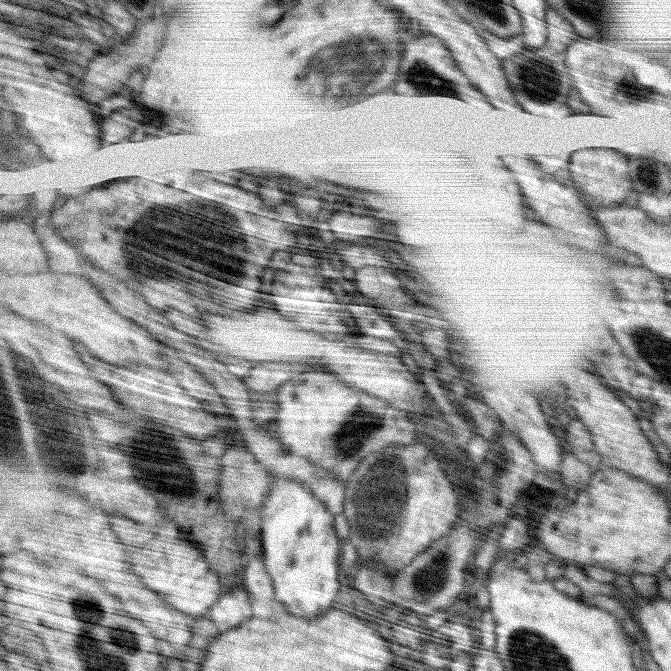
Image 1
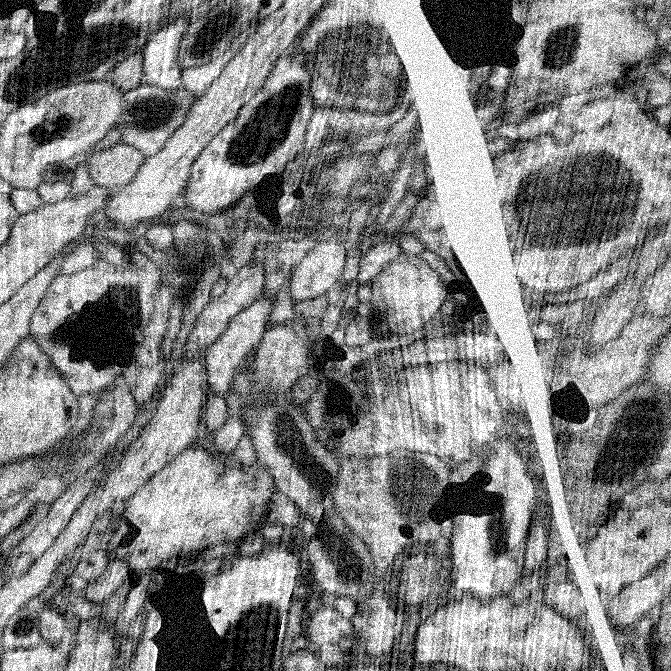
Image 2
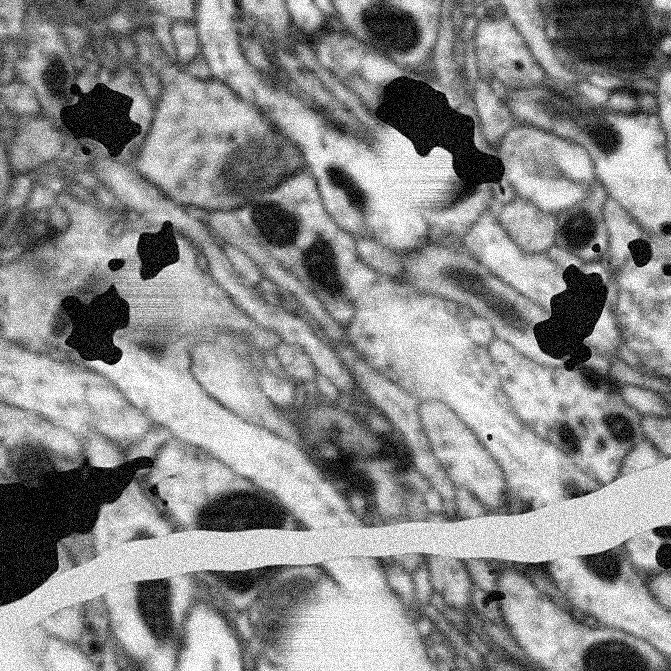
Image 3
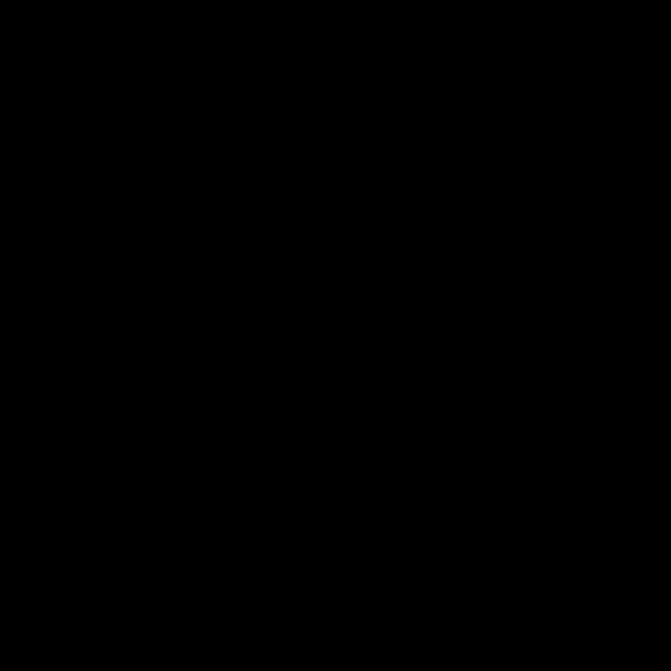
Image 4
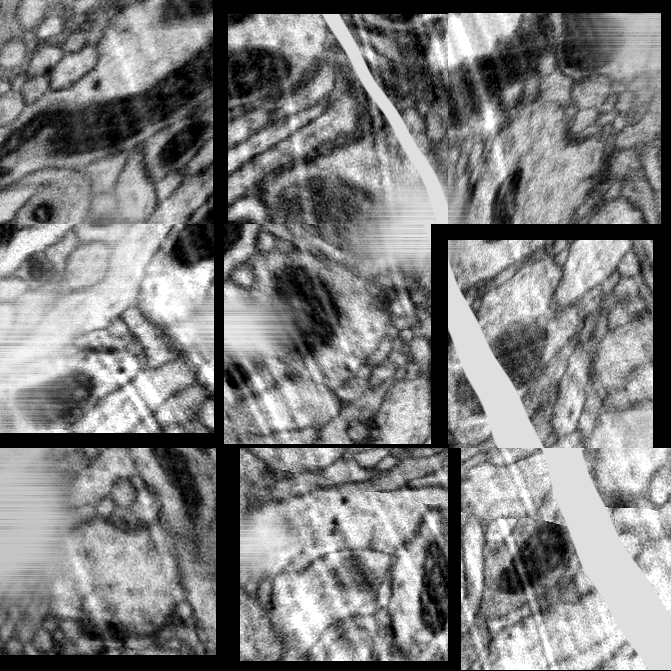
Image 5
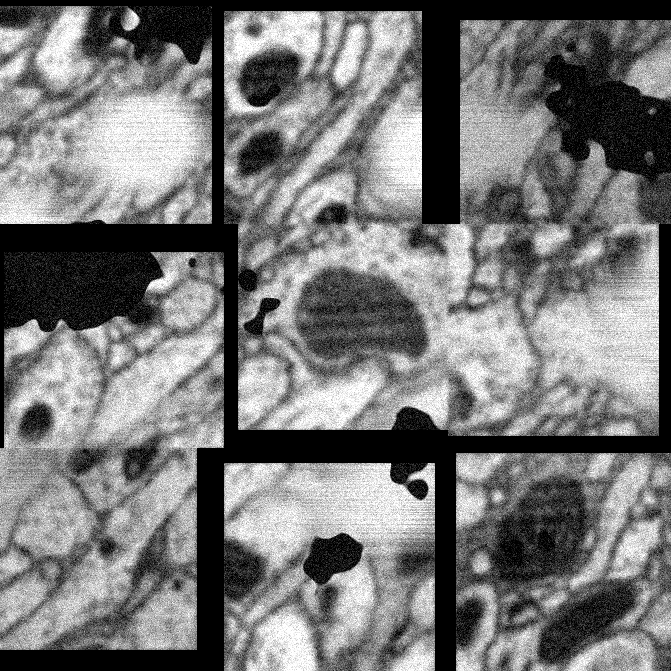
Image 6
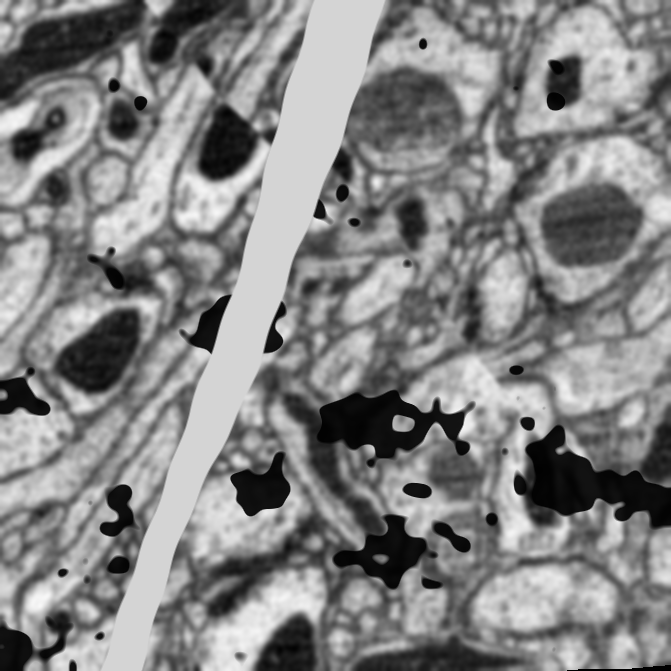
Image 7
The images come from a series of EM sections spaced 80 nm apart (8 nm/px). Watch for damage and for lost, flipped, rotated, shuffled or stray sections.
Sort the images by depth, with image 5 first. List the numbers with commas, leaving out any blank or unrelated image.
5, 7, 2, 1, 6, 3

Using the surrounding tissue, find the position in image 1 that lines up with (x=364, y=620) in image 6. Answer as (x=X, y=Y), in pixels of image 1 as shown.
(x=224, y=524)

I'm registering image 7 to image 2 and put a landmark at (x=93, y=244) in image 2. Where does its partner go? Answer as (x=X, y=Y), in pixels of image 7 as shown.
(x=84, y=271)

